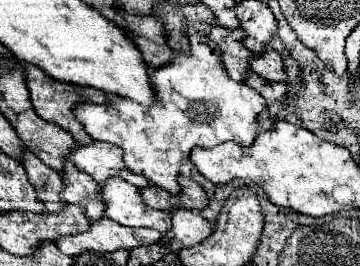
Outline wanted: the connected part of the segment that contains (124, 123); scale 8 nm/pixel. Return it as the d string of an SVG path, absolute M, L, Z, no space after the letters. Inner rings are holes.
M192 31L188 39L192 47L190 55L176 53L170 65L160 67L150 75L152 87L156 91L156 97L162 101L162 105L146 107L124 97L112 97L108 105L78 105L74 111L78 121L84 125L86 133L90 133L92 139L120 147L124 151L124 163L130 171L148 177L152 183L170 191L172 195L180 195L180 183L178 183L180 165L184 165L190 159L194 147L216 147L226 141L236 141L238 145L244 147L252 145L252 141L260 131L258 115L266 109L266 101L264 97L260 97L260 93L256 93L246 83L236 83L228 77L220 59L220 47L212 39L204 37L198 31Z

